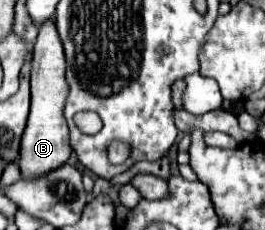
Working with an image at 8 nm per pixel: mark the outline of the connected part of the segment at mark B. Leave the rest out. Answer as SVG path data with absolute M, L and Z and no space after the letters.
M54 19L44 23L38 29L38 37L32 51L32 107L28 115L28 125L22 135L20 145L20 171L24 179L32 179L36 175L44 175L50 169L60 167L70 157L70 139L68 139L68 125L64 119L64 103L68 95L66 75L66 59L62 51L62 41L58 39L58 31L54 27Z

